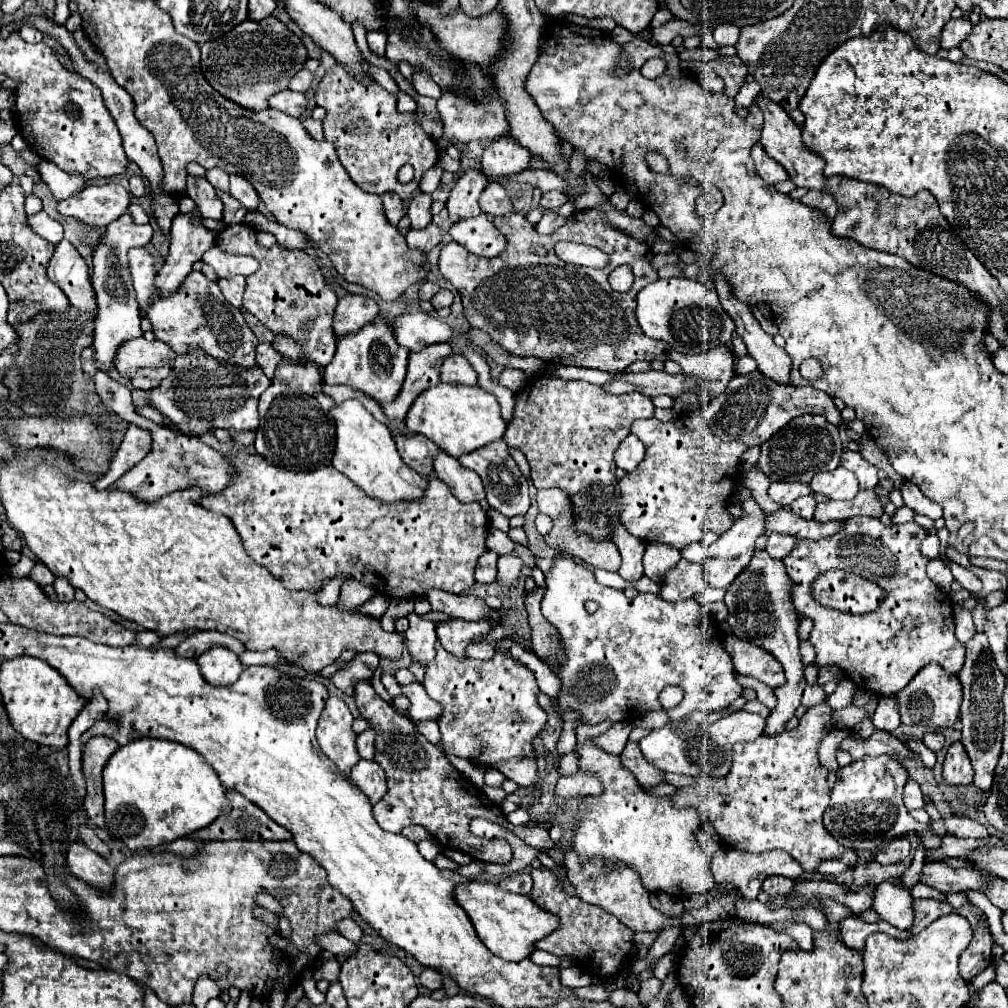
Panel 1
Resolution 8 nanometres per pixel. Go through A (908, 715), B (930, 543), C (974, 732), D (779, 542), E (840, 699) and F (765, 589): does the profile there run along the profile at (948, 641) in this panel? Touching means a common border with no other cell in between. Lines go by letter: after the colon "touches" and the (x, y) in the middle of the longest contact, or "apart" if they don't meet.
A: touches (921, 670)
B: touches (920, 548)
C: touches (964, 659)
D: touches (791, 550)
E: touches (852, 682)
F: touches (789, 588)

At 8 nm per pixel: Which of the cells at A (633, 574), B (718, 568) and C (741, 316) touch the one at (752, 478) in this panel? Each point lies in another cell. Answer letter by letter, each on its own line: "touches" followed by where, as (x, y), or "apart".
A: apart
B: touches (760, 507)
C: apart

